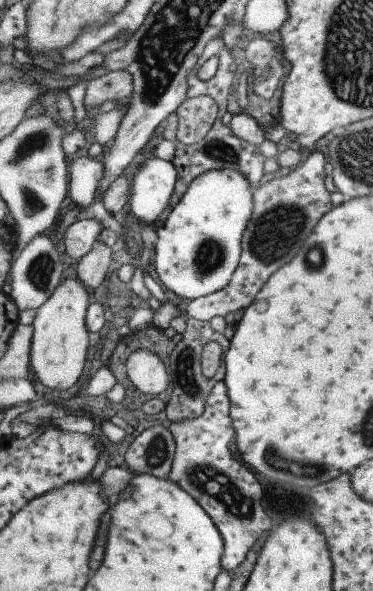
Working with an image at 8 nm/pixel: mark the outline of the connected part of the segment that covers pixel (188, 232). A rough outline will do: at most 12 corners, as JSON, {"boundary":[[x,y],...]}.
{"boundary":[[238,169],[197,176],[156,228],[174,298],[226,288],[255,211]]}

